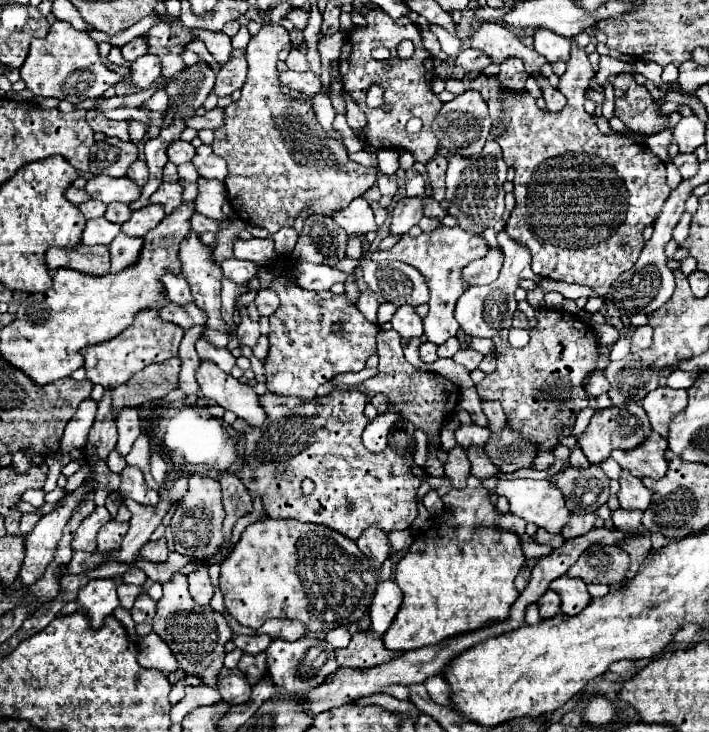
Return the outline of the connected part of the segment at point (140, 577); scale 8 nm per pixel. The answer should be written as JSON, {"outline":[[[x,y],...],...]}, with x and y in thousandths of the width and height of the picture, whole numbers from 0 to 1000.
{"outline":[[[182,776],[176,784],[173,784],[173,795],[176,798],[190,798],[190,801],[202,801],[207,792],[205,781],[196,779],[196,776]]]}

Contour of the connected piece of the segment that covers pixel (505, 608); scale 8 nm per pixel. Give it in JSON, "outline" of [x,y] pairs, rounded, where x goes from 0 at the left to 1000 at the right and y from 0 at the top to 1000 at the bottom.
{"outline":[[[661,650],[653,669],[639,667],[625,678],[625,689],[628,702],[616,708],[614,719],[599,727],[599,732],[591,732],[580,743],[571,762],[566,762],[557,773],[557,795],[568,806],[568,825],[549,861],[540,866],[543,885],[554,891],[577,891],[619,880],[630,872],[678,861],[693,850],[718,847],[718,833],[732,817],[732,806],[724,795],[740,768],[740,760],[729,730],[712,727],[701,719],[707,702],[693,689],[690,672],[678,664],[678,658],[670,650]]]}

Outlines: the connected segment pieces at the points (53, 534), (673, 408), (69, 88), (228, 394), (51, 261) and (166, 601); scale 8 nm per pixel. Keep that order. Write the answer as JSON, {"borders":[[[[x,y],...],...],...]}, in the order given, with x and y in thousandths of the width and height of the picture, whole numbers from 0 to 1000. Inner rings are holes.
{"borders":[[[[117,661],[111,664],[103,675],[92,678],[86,683],[86,694],[63,702],[52,719],[47,721],[47,727],[41,732],[35,732],[35,765],[27,781],[27,792],[32,798],[47,798],[66,776],[66,770],[75,765],[80,740],[89,732],[89,721],[97,713],[100,702],[106,699],[111,683],[128,669],[128,661]]],[[[929,527],[927,533],[915,536],[904,546],[904,555],[915,568],[918,585],[924,590],[929,590],[932,596],[941,596],[946,571],[969,555],[969,536],[966,533],[949,533],[944,527]]],[[[78,30],[63,52],[44,55],[41,77],[30,90],[30,107],[49,131],[83,134],[100,142],[140,134],[151,120],[173,109],[145,87],[137,57],[123,44],[106,41],[97,30]]],[[[292,492],[281,497],[275,516],[289,544],[300,546],[317,560],[331,563],[334,571],[343,571],[354,582],[368,582],[374,577],[374,560],[362,549],[362,538],[351,525],[340,525],[326,511],[312,508]]],[[[109,336],[109,339],[72,339],[66,344],[69,369],[100,366],[123,372],[126,377],[148,377],[154,372],[154,339],[151,336]]],[[[247,784],[238,795],[230,798],[230,814],[221,822],[221,836],[216,844],[216,863],[227,869],[230,877],[241,885],[252,915],[278,923],[289,937],[306,940],[306,921],[315,913],[317,880],[326,874],[329,863],[315,839],[289,833],[283,825],[275,825],[267,811],[264,787]],[[289,904],[300,910],[286,910]]]]}

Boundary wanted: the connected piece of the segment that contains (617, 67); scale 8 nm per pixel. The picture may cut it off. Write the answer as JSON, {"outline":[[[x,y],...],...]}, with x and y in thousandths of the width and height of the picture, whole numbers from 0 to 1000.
{"outline":[[[848,77],[845,82],[845,98],[842,98],[842,115],[850,117],[859,104],[870,104],[873,98],[890,98],[890,90],[884,85],[876,85],[862,77]]]}

